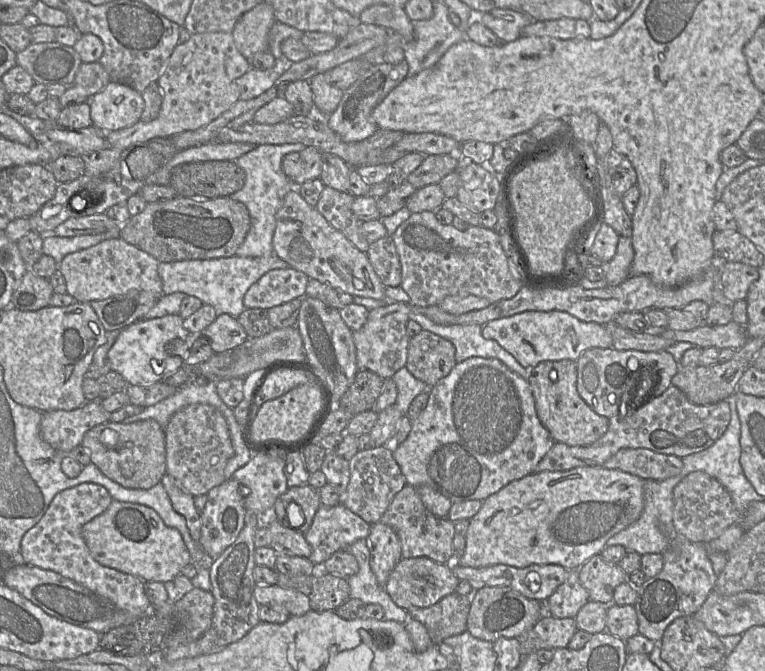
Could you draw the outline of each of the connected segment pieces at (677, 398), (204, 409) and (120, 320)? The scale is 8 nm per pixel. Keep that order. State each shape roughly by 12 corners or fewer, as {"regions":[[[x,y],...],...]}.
{"regions":[[[635,391],[587,446],[555,442],[534,472],[603,466],[625,448],[680,458],[726,431],[728,400]],[[208,404],[164,428],[166,474],[192,496],[224,482],[234,455]],[[130,291],[89,302],[106,332],[142,320],[158,301]]]}

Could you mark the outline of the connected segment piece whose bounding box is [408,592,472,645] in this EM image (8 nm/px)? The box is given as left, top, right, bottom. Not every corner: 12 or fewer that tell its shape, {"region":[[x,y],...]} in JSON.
{"region":[[472,595],[410,609],[435,645],[467,630]]}

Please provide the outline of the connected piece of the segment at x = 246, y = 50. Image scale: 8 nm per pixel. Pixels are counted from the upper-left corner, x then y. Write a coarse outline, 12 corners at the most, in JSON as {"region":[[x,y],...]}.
{"region":[[263,1],[235,24],[235,45],[250,64],[268,50],[275,22]]}

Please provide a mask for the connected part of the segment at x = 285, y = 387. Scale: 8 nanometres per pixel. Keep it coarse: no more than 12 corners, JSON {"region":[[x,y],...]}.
{"region":[[279,369],[256,398],[255,409],[305,384],[307,374]]}

